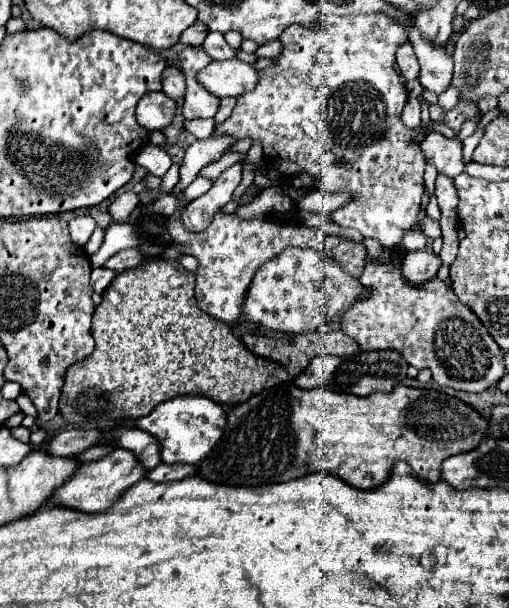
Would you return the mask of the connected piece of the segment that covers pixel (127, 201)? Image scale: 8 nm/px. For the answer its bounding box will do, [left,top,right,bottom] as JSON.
[109,191,137,223]

